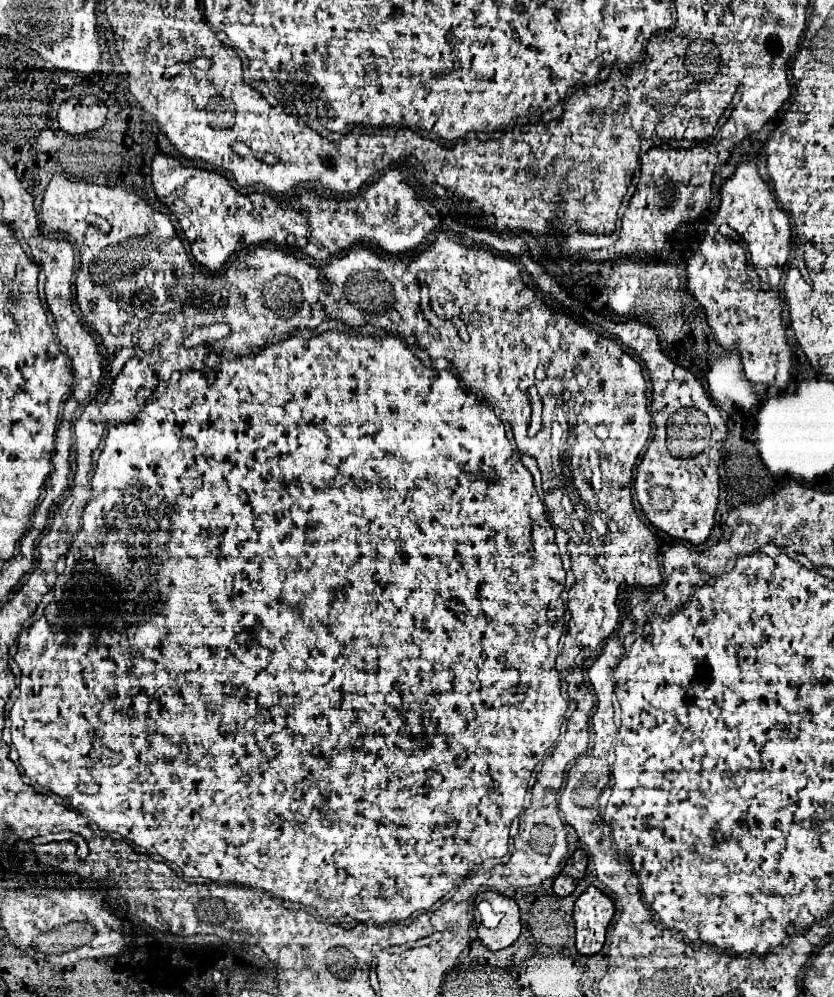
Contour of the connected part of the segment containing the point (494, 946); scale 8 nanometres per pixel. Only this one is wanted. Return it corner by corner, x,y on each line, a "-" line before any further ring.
484,892
478,896
480,900
488,900
496,912
504,912
504,918
496,928
482,928
478,930
480,940
488,950
502,950
510,944
514,944
520,936
520,912
518,904
512,898
504,898
496,892

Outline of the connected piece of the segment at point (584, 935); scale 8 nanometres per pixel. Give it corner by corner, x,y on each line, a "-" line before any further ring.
586,888
574,906
576,948
580,954
596,954
604,946
606,928
614,916
614,902
598,888

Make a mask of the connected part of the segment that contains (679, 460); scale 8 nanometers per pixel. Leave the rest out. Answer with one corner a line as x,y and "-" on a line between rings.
628,320
624,326
624,342
636,350
636,354
644,360
650,380
654,384
652,390
652,418
654,418
654,438
648,444
646,456
642,458
642,462
638,464
638,474
634,480
634,488
636,488
636,498
642,506
642,512
646,514
646,518
660,530
664,530
666,534
670,534
672,538
680,538
686,540
694,546
702,544
712,528
716,526
714,522
714,514
716,514
716,506
718,506
718,464
722,458
722,446
726,440
724,434
724,418
720,414
720,410
714,406
714,402
710,400
710,396
706,394
702,382
688,370
682,368
680,364
672,362
658,344
658,336
656,330
652,326
644,326
646,330
642,332
642,322
638,320

